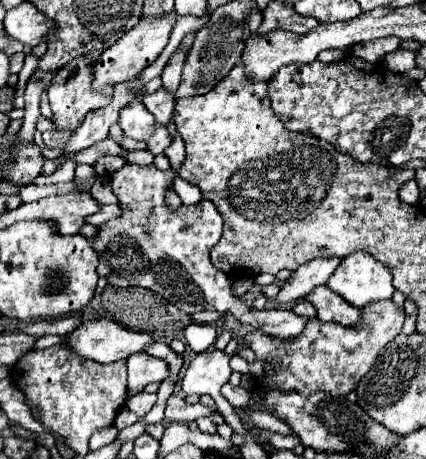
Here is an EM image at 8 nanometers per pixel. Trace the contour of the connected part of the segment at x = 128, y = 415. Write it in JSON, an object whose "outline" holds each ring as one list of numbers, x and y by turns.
{"outline":[[122,407,120,413,118,413,118,417,116,417,116,421,114,421,114,427,120,431,120,429,124,429,124,427,136,423,136,421,138,421,138,415,132,413,128,407]]}

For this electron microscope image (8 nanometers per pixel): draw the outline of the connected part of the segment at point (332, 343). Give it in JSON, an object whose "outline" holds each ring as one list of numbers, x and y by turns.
{"outline":[[378,301,374,305,366,305,364,313,368,313,368,321,364,321,366,325,362,327,320,323,314,317,308,321,308,329,304,329,304,333,296,341,280,341,256,329,244,335,244,347,254,349,260,361,272,363,274,375,264,377,270,387,278,387,284,391,296,389,304,395,316,391,328,391,334,397,344,397,346,393,356,389,358,381,368,373,378,353,402,331,404,323,404,311,396,309,392,301]]}

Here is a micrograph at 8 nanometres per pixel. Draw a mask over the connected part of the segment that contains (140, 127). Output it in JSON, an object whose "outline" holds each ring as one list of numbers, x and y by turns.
{"outline":[[134,101,120,111,118,125,122,127,126,137,132,137,136,141,148,141,154,133,156,121,140,101]]}

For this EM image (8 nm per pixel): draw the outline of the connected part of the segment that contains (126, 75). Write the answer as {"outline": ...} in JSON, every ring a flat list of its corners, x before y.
{"outline":[[166,13,162,17,154,17,154,19,146,19,146,17,140,17,136,29,130,29,128,33,124,33,112,47,108,47,98,59,96,59,96,65,94,65,94,87,100,89,108,83,116,85,116,83,122,83,134,75,138,75,146,65,150,65,160,53,162,49,166,47,168,39,170,39,170,33,172,33,172,27,176,25,176,13]]}

